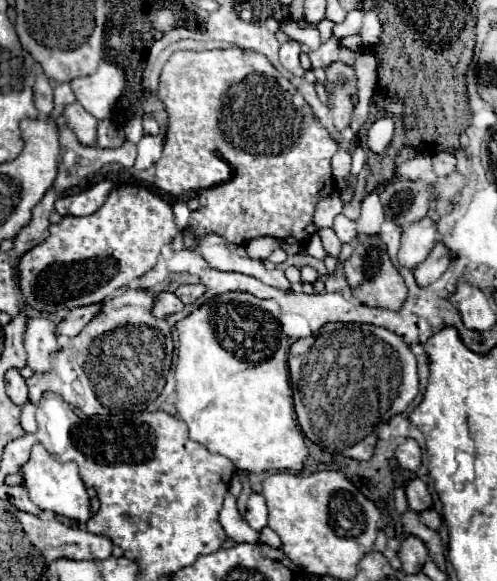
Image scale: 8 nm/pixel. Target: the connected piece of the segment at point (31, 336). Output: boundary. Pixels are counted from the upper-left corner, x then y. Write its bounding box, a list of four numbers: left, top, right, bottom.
[24,317,60,373]

